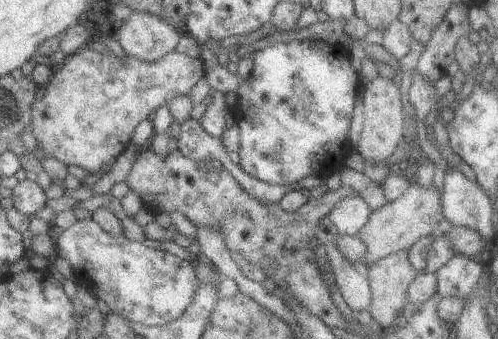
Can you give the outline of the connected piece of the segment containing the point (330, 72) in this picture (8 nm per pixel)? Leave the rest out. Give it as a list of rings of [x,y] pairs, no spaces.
[[[295,34],[291,37],[293,40],[284,44],[275,43],[261,50],[251,50],[252,67],[245,78],[235,75],[232,67],[220,64],[208,68],[203,74],[207,88],[221,95],[226,92],[235,94],[236,105],[243,114],[237,124],[239,148],[234,153],[237,164],[245,174],[272,185],[289,186],[307,175],[323,178],[334,171],[331,164],[341,160],[337,154],[343,140],[347,140],[357,90],[358,73],[349,66],[343,48],[325,41],[301,40]]]

